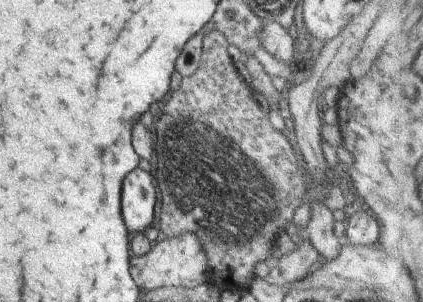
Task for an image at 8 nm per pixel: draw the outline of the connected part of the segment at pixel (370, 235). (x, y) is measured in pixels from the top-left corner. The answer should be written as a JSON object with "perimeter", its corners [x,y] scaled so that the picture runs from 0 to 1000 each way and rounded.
{"perimeter":[[[865,689],[832,709],[818,732],[813,798],[839,815],[868,815],[891,805],[898,785],[898,742],[887,715]]]}

